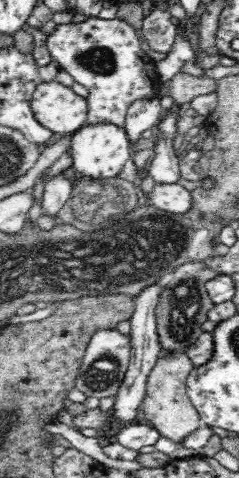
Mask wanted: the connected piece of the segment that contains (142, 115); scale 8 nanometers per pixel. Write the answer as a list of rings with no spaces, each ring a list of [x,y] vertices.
[[[159,97],[137,99],[128,105],[124,128],[130,142],[139,139],[139,135],[147,129],[155,129],[158,121],[164,115]]]

